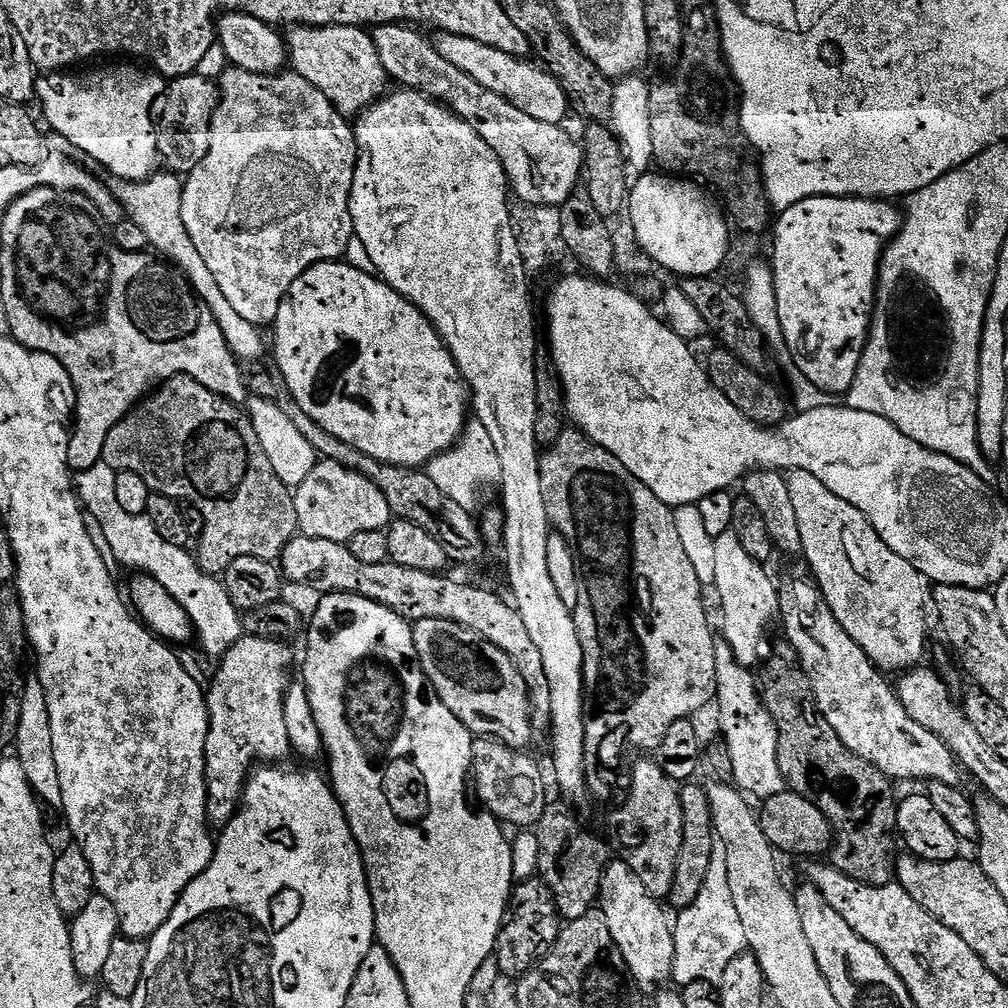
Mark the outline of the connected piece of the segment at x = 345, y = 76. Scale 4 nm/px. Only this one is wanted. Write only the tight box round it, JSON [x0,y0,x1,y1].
[286,26,390,117]

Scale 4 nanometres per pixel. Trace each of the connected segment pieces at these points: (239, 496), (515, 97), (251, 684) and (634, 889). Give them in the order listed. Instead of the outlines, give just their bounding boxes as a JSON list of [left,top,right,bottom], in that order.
[[102,376,298,577],[434,34,570,125],[206,636,293,830],[598,859,676,990]]

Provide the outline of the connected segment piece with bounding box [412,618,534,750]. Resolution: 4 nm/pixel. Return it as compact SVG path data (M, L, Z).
M449 620L415 621L412 633L422 670L450 714L457 716L477 737L491 738L517 750L529 747L534 733L528 687L507 654L489 640L481 640L466 626Z

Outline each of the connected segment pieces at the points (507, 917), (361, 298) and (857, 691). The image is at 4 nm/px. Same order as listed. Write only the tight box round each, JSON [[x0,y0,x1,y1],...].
[[497,878,561,978],[274,260,470,469],[778,576,962,788]]

